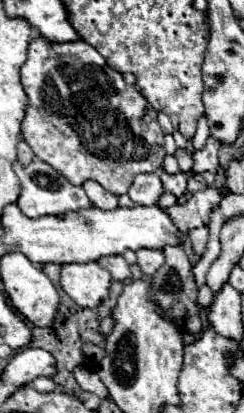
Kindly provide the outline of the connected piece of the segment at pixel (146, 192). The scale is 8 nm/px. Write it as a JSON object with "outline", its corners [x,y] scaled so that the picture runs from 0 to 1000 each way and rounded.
{"outline":[[[643,416],[553,426],[545,446],[537,446],[529,465],[520,465],[520,475],[553,494],[586,494],[586,499],[643,494],[643,484],[652,484],[660,470],[668,470],[668,450],[660,450],[660,436],[652,436]]]}

